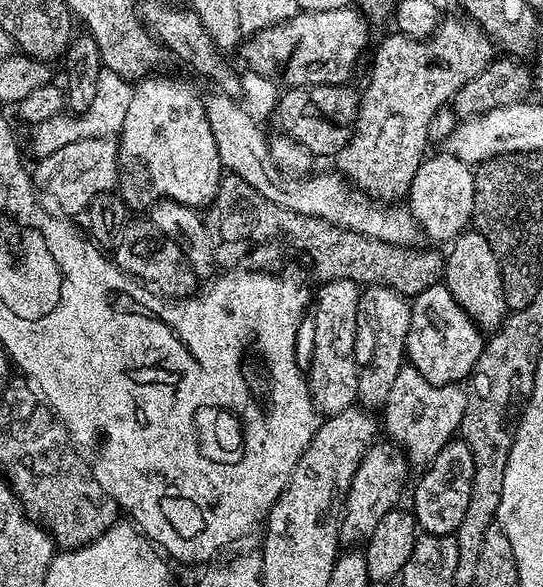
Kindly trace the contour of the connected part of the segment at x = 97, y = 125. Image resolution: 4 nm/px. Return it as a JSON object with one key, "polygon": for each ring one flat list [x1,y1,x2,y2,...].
{"polygon":[[101,68,97,79,96,95,88,110,81,114,61,113,50,117,50,121,42,121,31,128,32,151,37,160,44,159,50,153,58,153,62,145,70,145,83,139,111,138,117,136,125,123,126,114,130,109,132,96,131,82,114,73,108,68]]}

